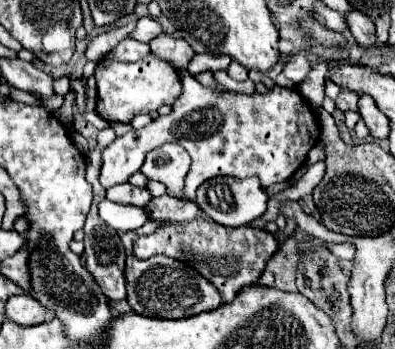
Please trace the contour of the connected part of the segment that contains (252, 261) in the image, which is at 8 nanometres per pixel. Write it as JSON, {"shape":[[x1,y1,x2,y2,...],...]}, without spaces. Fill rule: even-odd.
{"shape":[[199,212,195,220,191,222,179,222,167,228,157,230,151,236,137,238,133,244,133,254,139,260,147,260,157,254,165,254,177,260,183,260,191,264,201,276,211,280,225,302,235,300,241,288,255,284,271,256,277,252,279,242,273,234,265,232,263,228,255,226,243,226,243,228,227,228,215,224,205,212]]}

